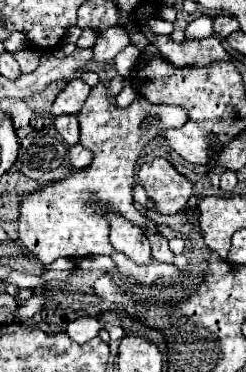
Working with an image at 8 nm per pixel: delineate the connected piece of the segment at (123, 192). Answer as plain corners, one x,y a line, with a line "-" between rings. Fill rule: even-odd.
97,84
81,112
77,114
80,127
80,144
95,154
93,164
85,170
77,170
71,178
47,184
39,192
25,194
19,208
18,233
21,244
37,256
43,264
51,264
57,258
85,258
93,254
111,256
117,264
123,280
135,284
153,284
163,278
165,282
173,282
177,278
177,270
171,264
149,262
147,266
139,266
129,260
125,254
117,252
109,242
109,224
103,214
97,214
93,206
113,206
127,220
137,226
149,226
155,230
155,224
141,216
133,206
133,174
139,160
141,150
151,144
161,130
181,128
189,116
179,106
155,106
145,102
145,98
137,98
129,108
117,108
109,100
109,90
105,84
-
149,118
157,118
157,124
149,130
141,130
141,124

